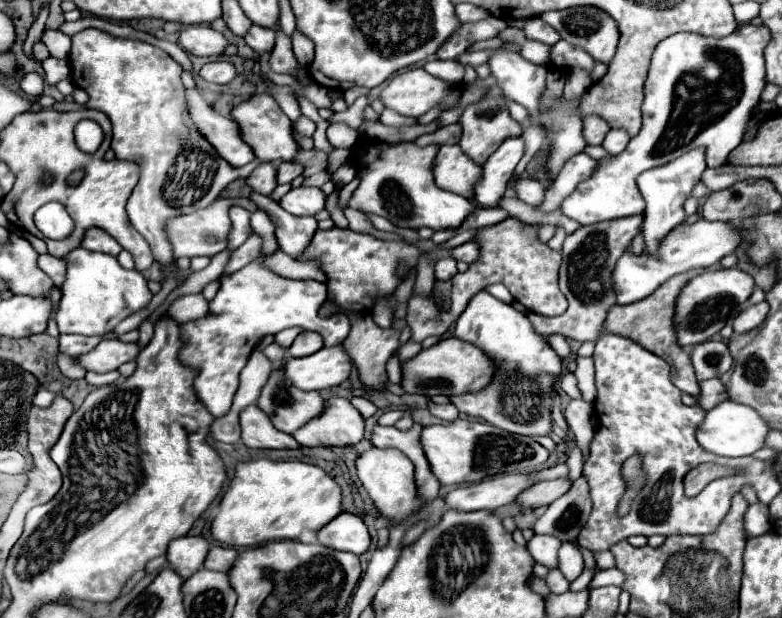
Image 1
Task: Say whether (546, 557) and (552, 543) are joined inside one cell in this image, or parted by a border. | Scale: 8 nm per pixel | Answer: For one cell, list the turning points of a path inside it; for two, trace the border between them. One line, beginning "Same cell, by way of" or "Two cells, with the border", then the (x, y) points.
Same cell, by way of (547, 550)

